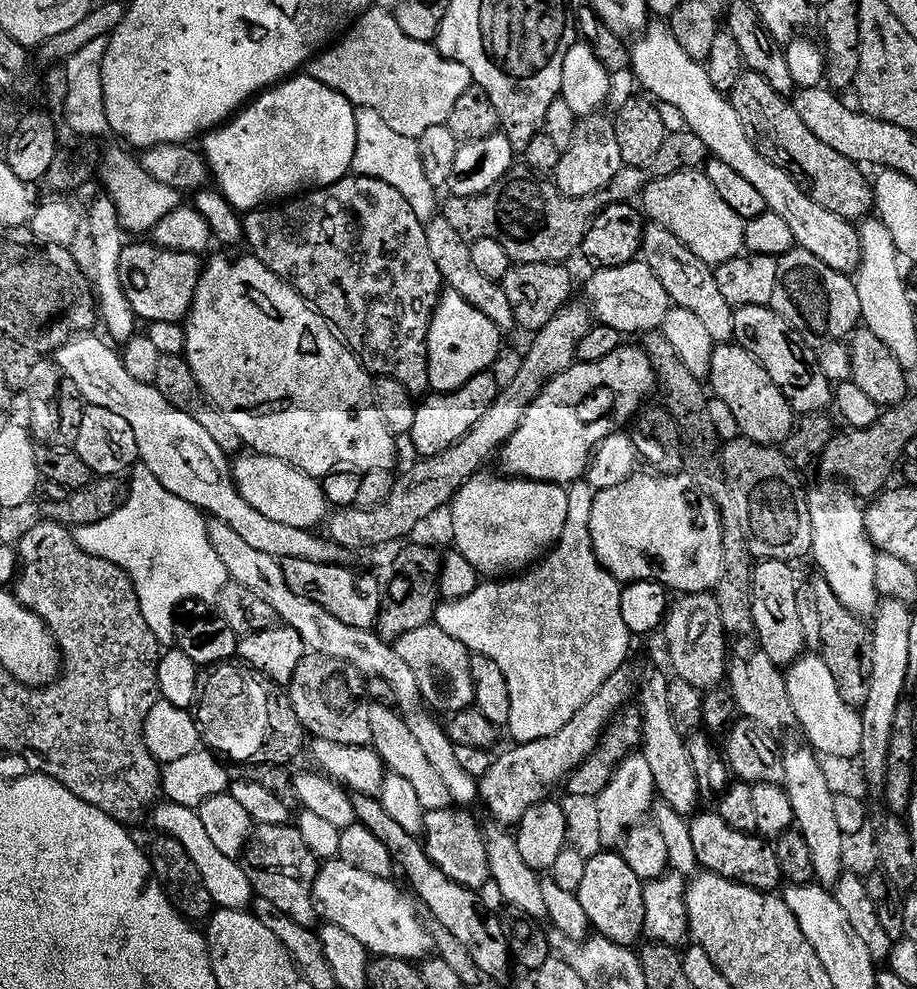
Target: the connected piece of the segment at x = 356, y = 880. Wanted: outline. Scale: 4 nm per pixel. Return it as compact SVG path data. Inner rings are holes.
M337 858L320 864L312 895L319 915L327 923L358 938L358 942L362 942L373 957L393 956L399 960L423 961L434 948L432 933L427 927L424 929L416 913L417 905L407 895L404 897L394 885L392 880L374 878L374 874L354 870L354 866Z

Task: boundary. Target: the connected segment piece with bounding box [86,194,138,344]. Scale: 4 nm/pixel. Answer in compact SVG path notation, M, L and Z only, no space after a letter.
M100 195L96 199L87 218L90 224L91 238L96 247L96 264L93 273L89 276L89 281L93 284L94 294L97 298L97 311L102 324L105 324L109 334L109 339L116 344L125 344L137 333L138 321L130 306L129 299L126 298L121 282L121 258L122 250L126 246L126 234L118 218L117 207L114 206L107 195Z

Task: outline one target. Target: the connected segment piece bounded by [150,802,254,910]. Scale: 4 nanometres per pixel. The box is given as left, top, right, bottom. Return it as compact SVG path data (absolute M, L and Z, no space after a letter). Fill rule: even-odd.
M171 802L157 803L150 813L150 821L157 833L182 842L186 854L190 854L190 862L198 866L198 874L202 874L202 882L206 882L206 890L210 890L210 898L217 909L238 908L247 909L253 903L254 893L250 878L246 878L246 870L240 860L226 858L214 847L214 841L208 837L204 829L199 811L186 806L178 806ZM252 900L252 901L251 901ZM248 903L250 903L248 905Z

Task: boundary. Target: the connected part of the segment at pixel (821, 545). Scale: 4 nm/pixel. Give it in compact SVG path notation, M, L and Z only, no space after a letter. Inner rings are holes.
M824 482L816 489L808 492L808 509L810 510L810 526L814 526L814 538L812 539L811 559L816 559L819 575L830 582L830 590L838 594L842 606L850 610L855 616L868 618L875 613L877 605L882 597L875 586L875 566L878 549L868 541L868 535L864 532L865 509L861 501L854 495L853 489L843 482Z

